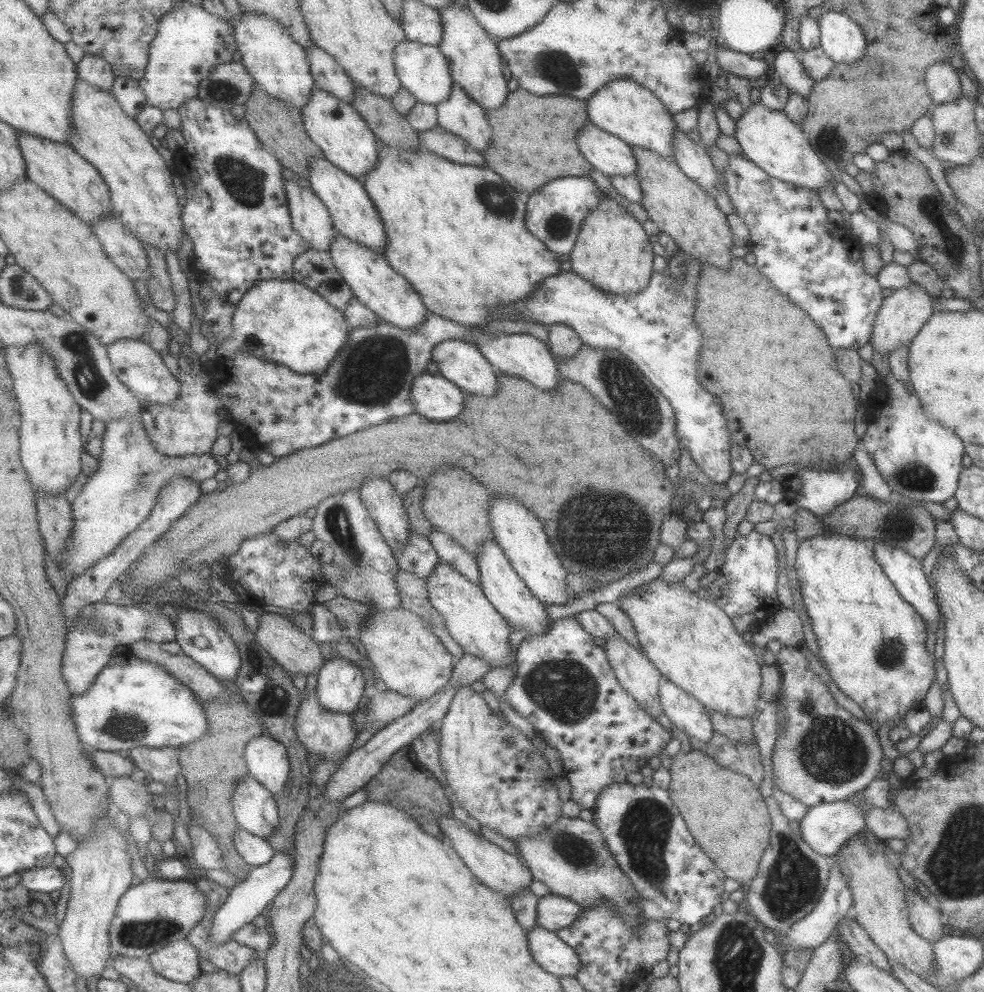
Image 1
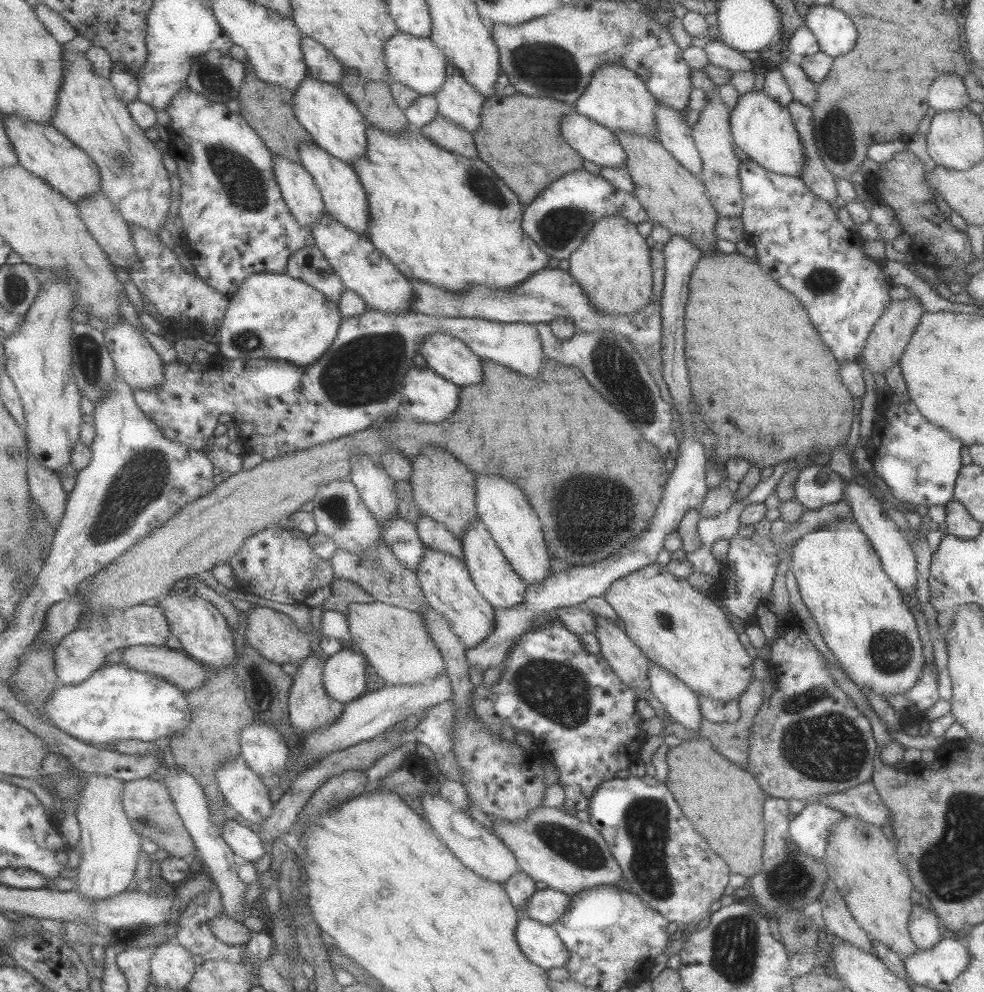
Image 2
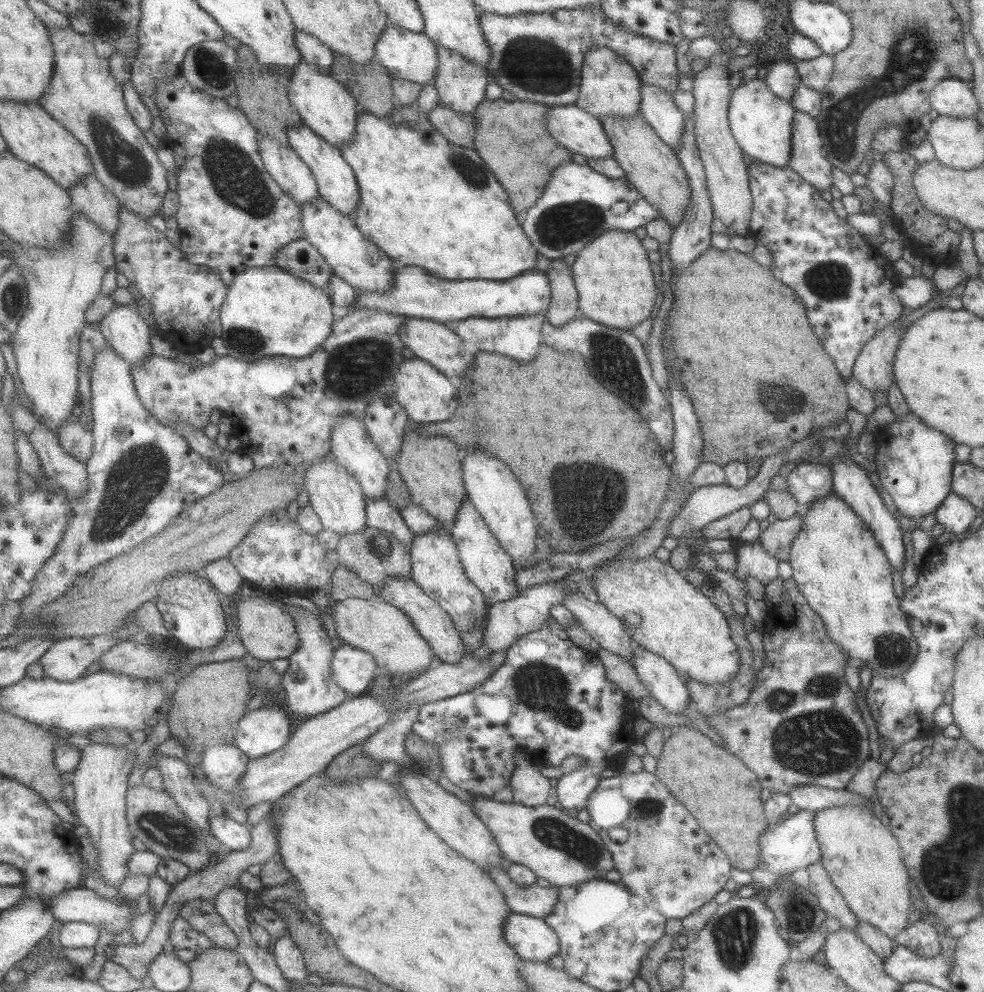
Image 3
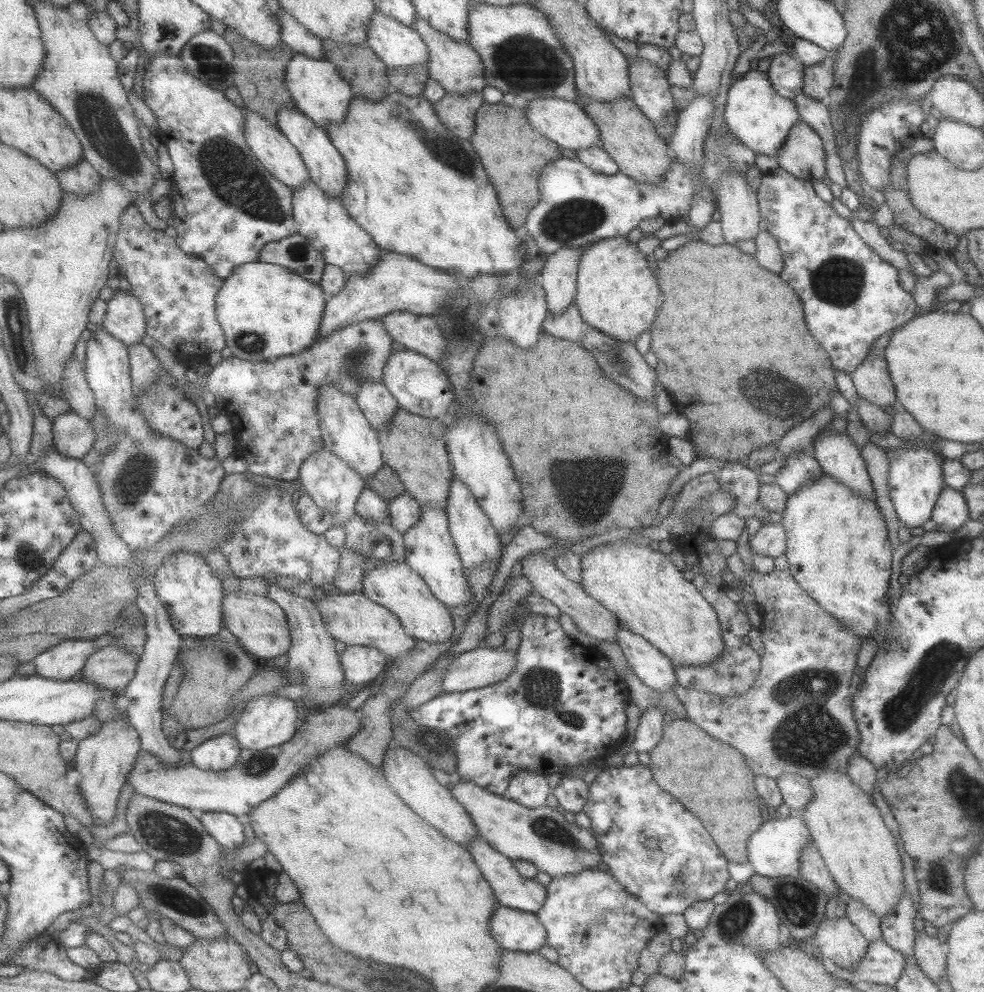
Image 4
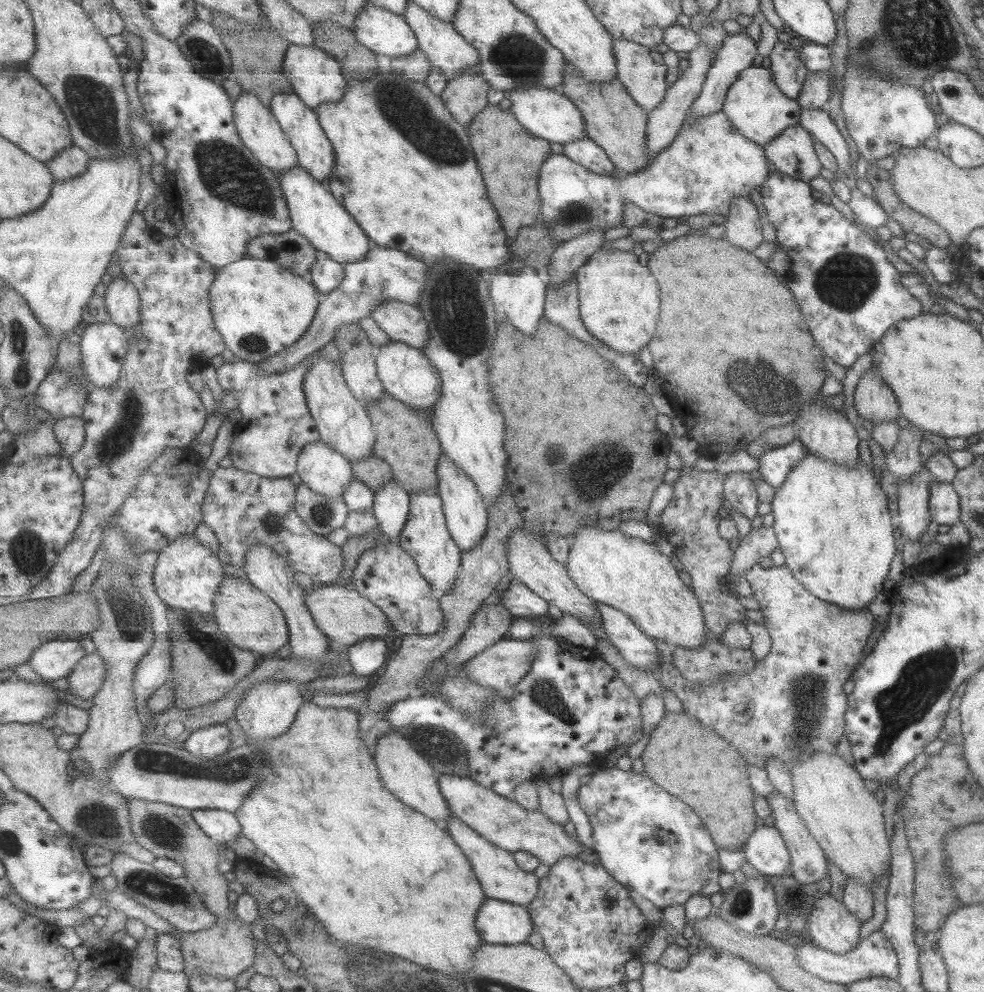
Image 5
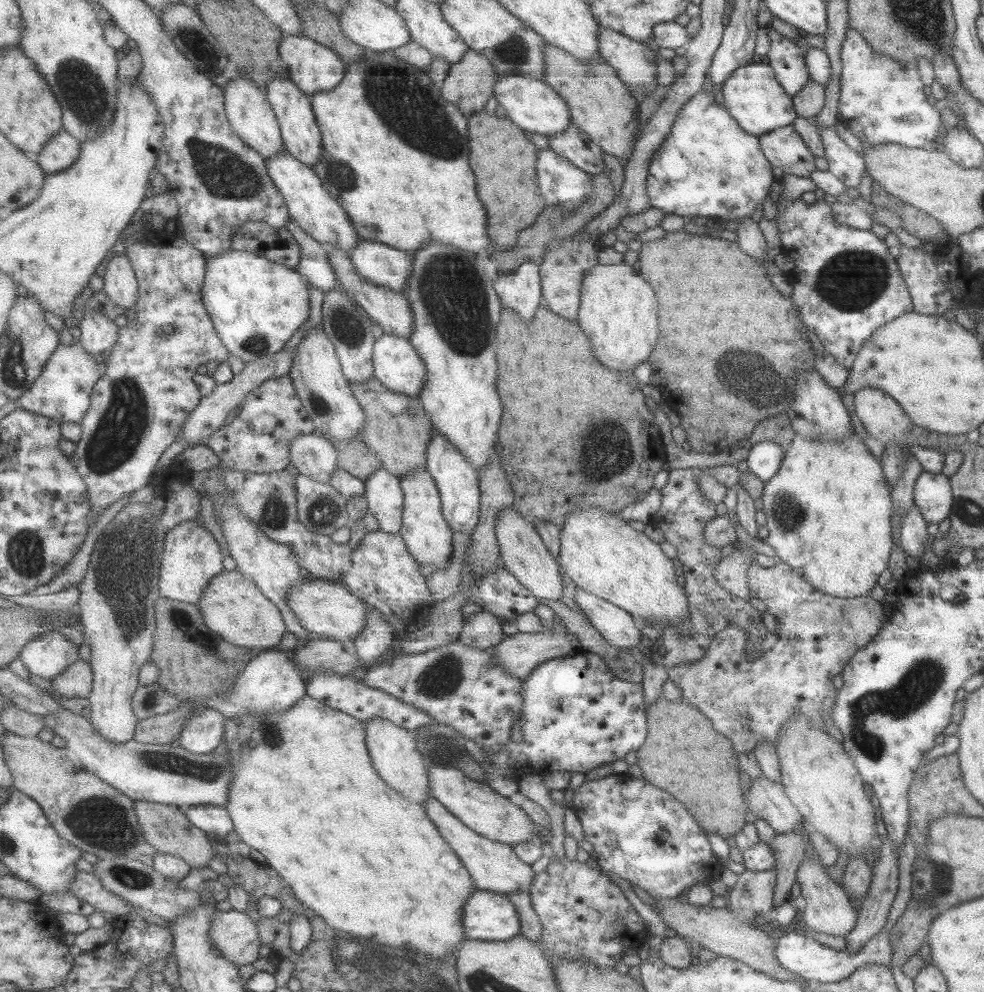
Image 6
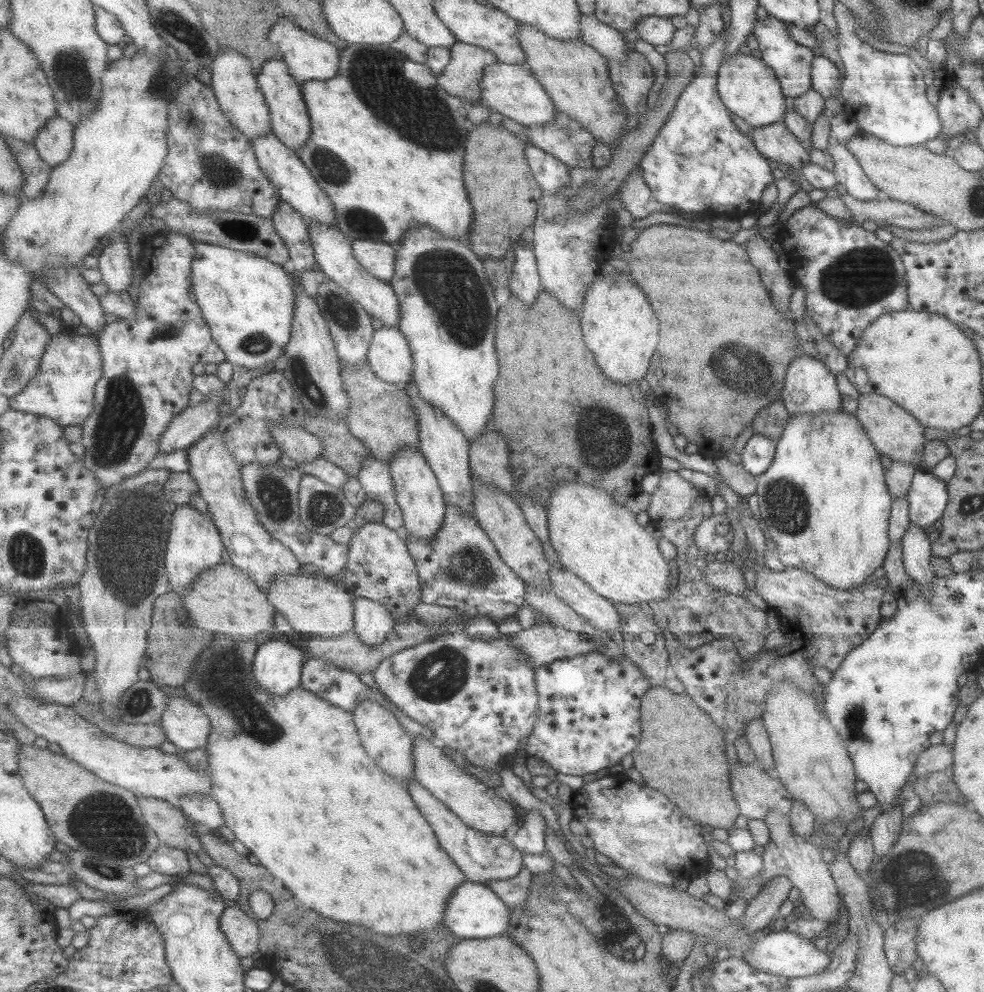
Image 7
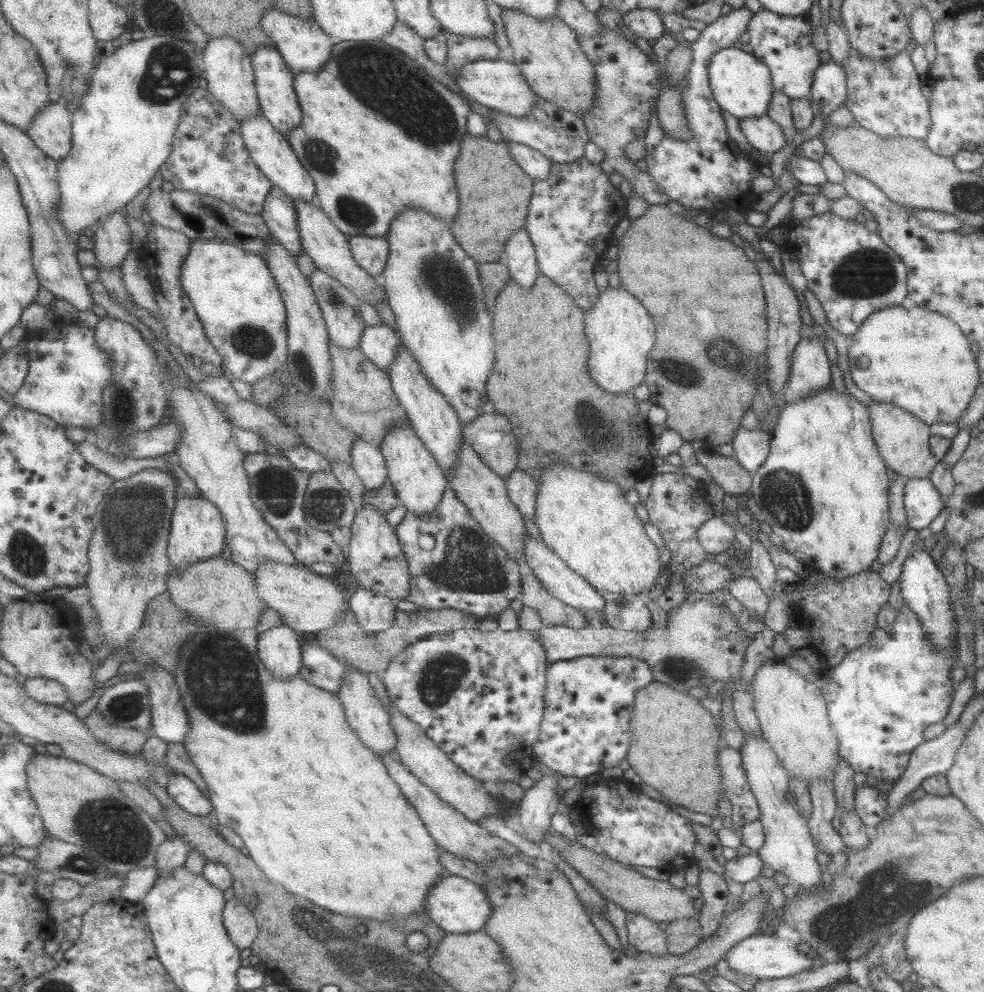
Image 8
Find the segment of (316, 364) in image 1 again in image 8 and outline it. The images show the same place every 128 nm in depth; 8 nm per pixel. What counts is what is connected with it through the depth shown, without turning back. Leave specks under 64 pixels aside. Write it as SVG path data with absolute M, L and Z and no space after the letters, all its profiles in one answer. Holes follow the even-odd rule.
M215 238L193 240L191 254L186 256L182 268L182 283L189 298L194 302L197 314L204 324L207 336L219 354L223 355L222 366L236 379L254 386L257 382L276 374L288 362L288 310L278 282L271 274L266 258L244 250L235 244Z

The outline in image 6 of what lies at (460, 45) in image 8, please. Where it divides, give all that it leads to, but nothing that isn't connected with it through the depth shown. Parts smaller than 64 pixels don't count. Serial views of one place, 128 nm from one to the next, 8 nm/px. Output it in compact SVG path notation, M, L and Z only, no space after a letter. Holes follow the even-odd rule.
M469 49L459 62L452 65L448 77L441 84L443 96L470 117L483 111L489 98L494 96L498 77L498 70L487 55Z

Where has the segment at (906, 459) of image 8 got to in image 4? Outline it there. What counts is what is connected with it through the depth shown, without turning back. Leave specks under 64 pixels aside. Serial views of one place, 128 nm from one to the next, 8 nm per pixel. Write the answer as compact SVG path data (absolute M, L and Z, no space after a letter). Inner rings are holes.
M882 351L867 355L849 374L856 395L882 409L896 401L895 390Z

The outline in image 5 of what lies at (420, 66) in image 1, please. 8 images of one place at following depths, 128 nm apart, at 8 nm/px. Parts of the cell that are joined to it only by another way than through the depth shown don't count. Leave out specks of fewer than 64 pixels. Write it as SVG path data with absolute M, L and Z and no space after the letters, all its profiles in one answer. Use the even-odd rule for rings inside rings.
M371 2L358 13L354 33L367 48L391 58L419 49L417 35L402 14Z

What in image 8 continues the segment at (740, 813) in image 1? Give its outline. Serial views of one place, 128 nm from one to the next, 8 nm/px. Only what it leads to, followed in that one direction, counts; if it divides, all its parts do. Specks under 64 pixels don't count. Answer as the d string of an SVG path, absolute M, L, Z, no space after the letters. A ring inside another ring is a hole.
M655 680L648 682L634 694L630 734L632 744L626 752L626 758L640 781L661 792L670 802L687 810L708 814L712 818L719 815L716 802L723 797L723 790L716 752L719 750L720 736L705 702L695 700L687 695L687 692L673 690L670 686Z

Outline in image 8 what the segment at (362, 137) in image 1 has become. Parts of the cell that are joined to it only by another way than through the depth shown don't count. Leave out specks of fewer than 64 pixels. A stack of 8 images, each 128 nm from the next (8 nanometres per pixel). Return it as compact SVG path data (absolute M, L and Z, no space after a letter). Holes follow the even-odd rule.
M275 4L264 12L261 24L264 31L274 39L275 46L282 52L286 63L295 74L321 70L331 58L336 39L327 34L316 19L291 14Z

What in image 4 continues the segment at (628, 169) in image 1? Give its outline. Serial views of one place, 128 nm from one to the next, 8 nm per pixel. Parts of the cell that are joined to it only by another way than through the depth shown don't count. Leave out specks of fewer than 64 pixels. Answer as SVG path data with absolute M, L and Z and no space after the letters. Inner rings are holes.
M537 97L531 102L524 102L529 110L529 123L535 128L535 131L543 134L546 138L559 144L559 147L570 149L577 152L583 148L598 146L601 148L599 141L599 130L595 126L590 116L582 110L581 104L576 101L565 100L559 97Z

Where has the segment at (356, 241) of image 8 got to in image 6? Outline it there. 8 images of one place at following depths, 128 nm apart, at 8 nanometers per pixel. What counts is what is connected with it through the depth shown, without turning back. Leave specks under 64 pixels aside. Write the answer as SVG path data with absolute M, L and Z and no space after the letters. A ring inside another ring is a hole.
M366 239L361 240L351 254L359 274L369 282L404 292L412 273L413 256L383 242Z

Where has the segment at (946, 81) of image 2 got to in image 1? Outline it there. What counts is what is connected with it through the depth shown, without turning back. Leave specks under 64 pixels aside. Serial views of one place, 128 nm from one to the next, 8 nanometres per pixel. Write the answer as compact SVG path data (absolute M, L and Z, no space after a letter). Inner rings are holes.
M936 62L927 69L925 84L932 103L939 105L962 96L957 73L949 62Z

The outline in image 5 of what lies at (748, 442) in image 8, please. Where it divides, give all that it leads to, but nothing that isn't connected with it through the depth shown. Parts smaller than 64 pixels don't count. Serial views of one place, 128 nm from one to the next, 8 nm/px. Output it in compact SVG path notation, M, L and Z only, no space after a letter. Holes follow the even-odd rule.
M793 439L785 446L776 446L768 448L762 455L756 458L759 476L770 484L773 488L778 487L785 478L788 470L795 466L796 462L807 453L808 450L799 442L799 439Z

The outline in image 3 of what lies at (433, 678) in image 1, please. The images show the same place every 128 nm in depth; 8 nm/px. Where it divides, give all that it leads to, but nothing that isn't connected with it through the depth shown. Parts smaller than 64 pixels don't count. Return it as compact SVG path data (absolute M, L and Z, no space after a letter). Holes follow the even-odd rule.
M347 598L331 603L328 610L334 635L338 639L341 638L346 645L373 654L381 669L387 669L393 676L397 675L400 678L403 674L427 672L434 667L435 650L417 631L415 623L403 610L379 598Z

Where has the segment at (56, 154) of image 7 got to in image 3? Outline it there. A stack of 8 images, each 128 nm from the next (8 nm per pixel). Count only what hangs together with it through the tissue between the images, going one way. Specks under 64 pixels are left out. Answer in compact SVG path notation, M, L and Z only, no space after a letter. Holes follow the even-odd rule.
M91 174L85 180L70 188L75 208L83 211L93 222L99 223L113 238L120 225L119 213L123 204L118 196L105 186L97 175Z

